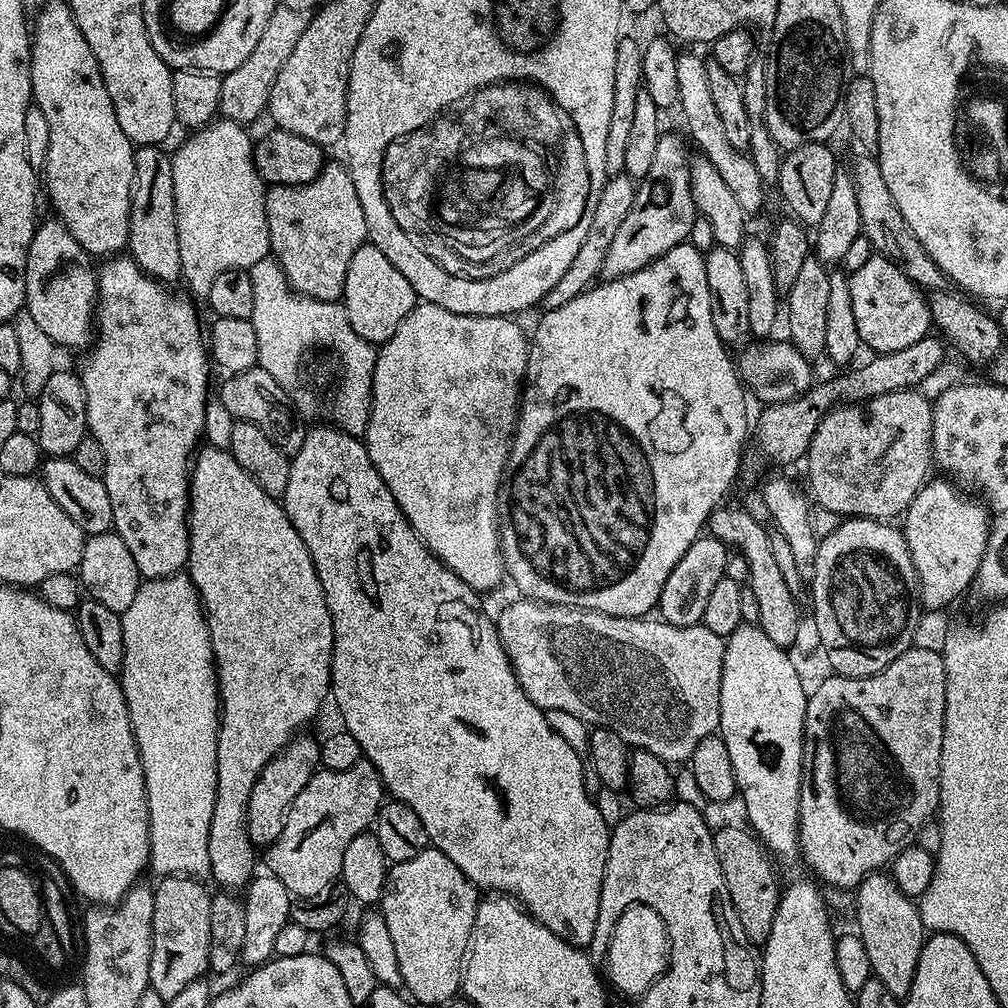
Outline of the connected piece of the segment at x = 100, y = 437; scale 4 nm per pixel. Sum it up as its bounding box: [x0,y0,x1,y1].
[78,254,214,580]

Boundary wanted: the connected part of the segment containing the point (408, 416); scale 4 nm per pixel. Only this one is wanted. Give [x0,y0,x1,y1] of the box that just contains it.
[362,303,530,594]

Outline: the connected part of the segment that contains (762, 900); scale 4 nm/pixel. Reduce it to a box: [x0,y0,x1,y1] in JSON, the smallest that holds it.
[712,824,782,946]

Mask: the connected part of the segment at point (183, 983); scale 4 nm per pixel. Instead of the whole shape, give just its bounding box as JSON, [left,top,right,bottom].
[150,876,212,1000]

